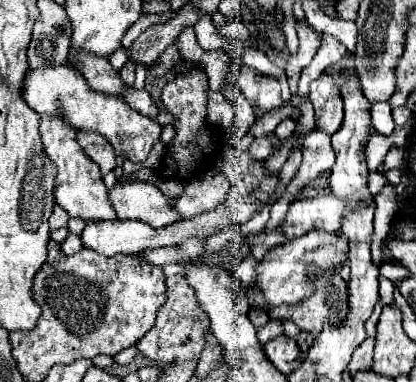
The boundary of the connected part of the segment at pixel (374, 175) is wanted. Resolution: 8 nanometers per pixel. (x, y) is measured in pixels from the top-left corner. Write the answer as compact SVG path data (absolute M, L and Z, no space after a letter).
M370 172L370 176L368 176L368 188L370 188L370 192L372 192L374 196L382 190L384 182L386 182L386 178L384 178L380 172Z

